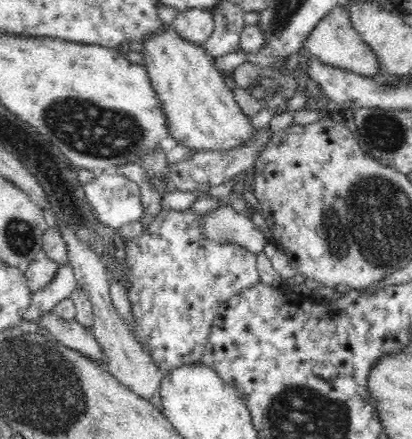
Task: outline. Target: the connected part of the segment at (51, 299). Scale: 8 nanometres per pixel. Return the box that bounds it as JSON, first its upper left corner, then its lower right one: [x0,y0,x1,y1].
[24,264,78,322]

